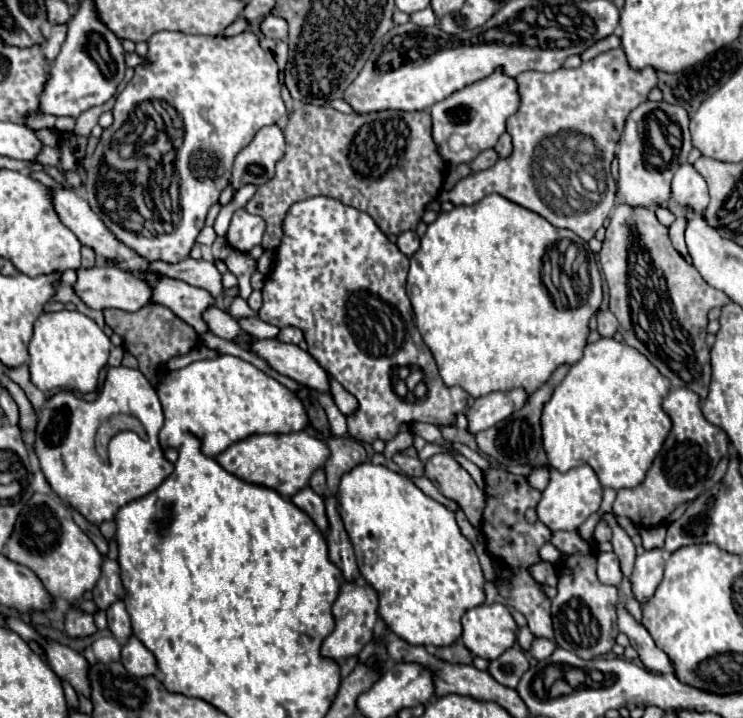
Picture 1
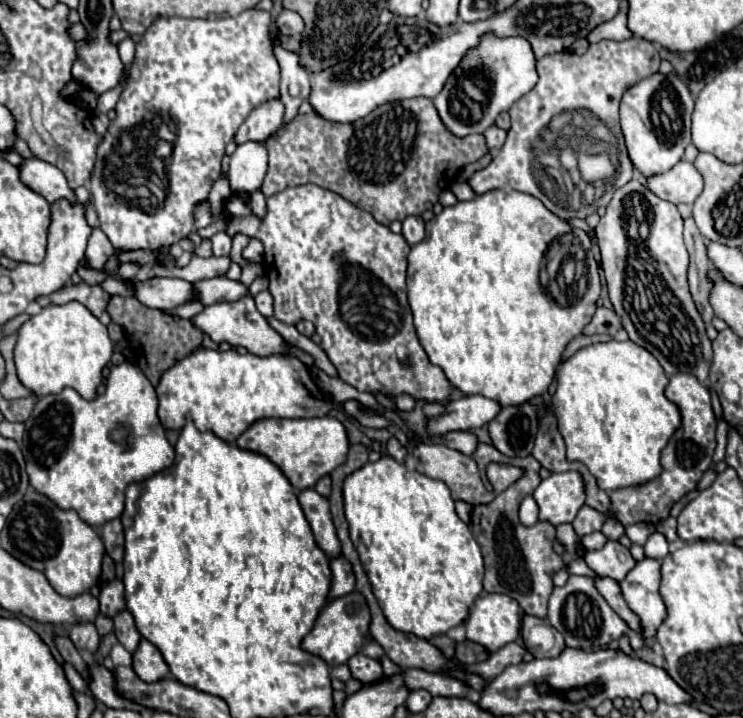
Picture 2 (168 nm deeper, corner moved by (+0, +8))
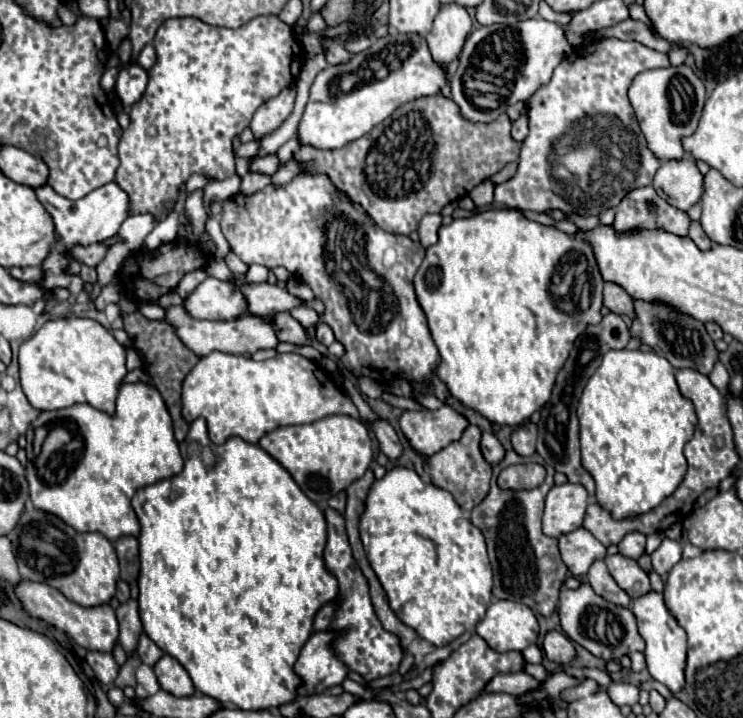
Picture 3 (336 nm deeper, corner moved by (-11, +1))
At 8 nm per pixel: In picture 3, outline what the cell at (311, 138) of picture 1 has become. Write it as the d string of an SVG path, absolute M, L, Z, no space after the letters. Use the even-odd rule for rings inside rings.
M435 95L401 105L383 123L371 129L371 133L341 149L311 149L311 145L301 145L297 149L297 159L305 165L305 173L325 173L331 183L347 193L353 203L361 205L383 231L409 235L411 231L417 231L423 215L441 213L445 205L467 195L475 185L503 169L507 163L517 161L519 145L511 139L509 131L511 121L505 113L493 123L471 123L461 117L459 107L451 99Z

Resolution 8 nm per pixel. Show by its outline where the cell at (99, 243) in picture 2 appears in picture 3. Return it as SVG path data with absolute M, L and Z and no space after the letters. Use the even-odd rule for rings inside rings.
M95 243L89 247L75 247L73 249L73 257L89 267L97 267L99 261L103 261L103 257L107 255L107 245L105 243Z

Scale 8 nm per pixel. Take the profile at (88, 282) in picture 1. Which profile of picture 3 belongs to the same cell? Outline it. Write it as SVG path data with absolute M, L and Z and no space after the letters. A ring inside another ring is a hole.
M207 277L187 299L183 299L187 315L195 319L235 319L245 311L245 301L231 281Z

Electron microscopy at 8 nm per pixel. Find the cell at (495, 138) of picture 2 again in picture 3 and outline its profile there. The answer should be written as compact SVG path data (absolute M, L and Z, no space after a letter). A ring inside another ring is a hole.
M525 111L521 113L521 117L513 123L513 129L511 129L511 137L521 143L525 137L527 137L527 117L525 117Z

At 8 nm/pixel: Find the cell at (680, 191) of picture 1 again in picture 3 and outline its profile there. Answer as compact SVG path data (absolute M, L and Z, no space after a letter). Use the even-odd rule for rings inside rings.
M683 157L681 161L665 161L657 169L653 187L661 195L665 193L673 199L669 201L673 207L689 211L703 197L703 175L691 157Z

